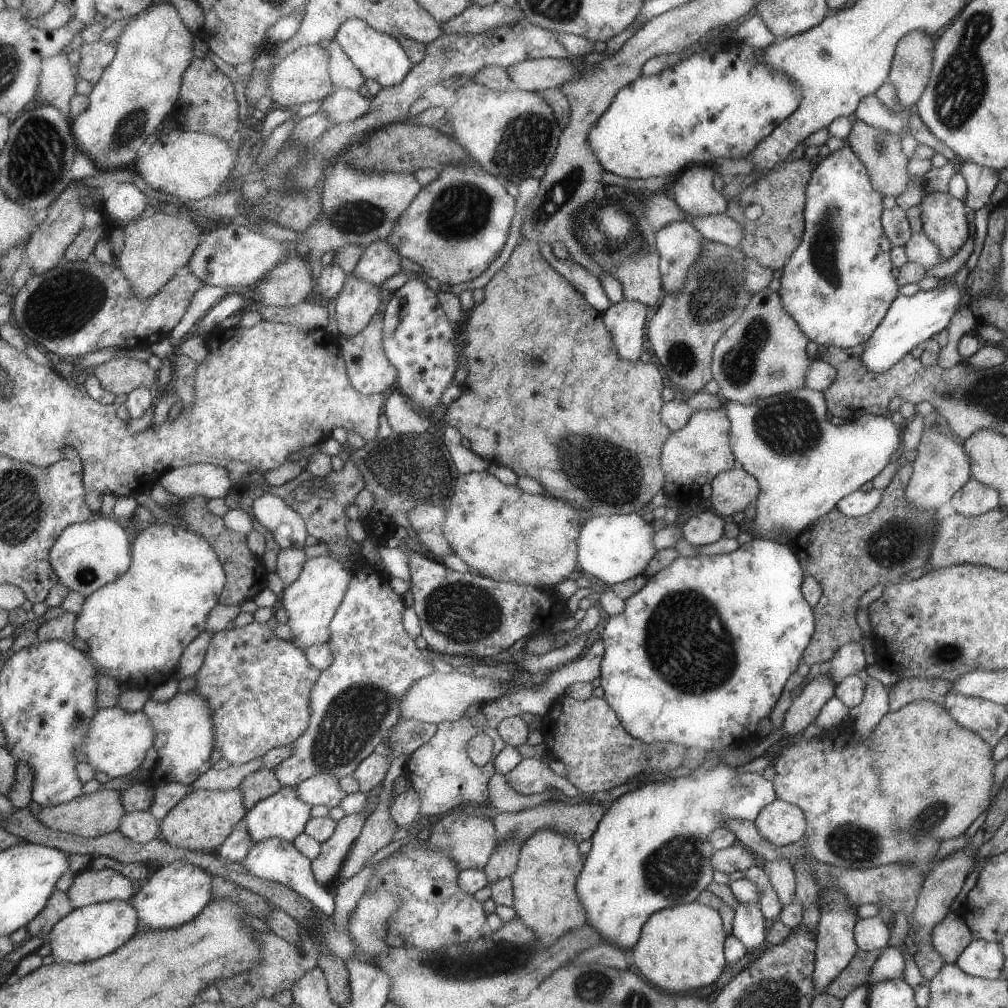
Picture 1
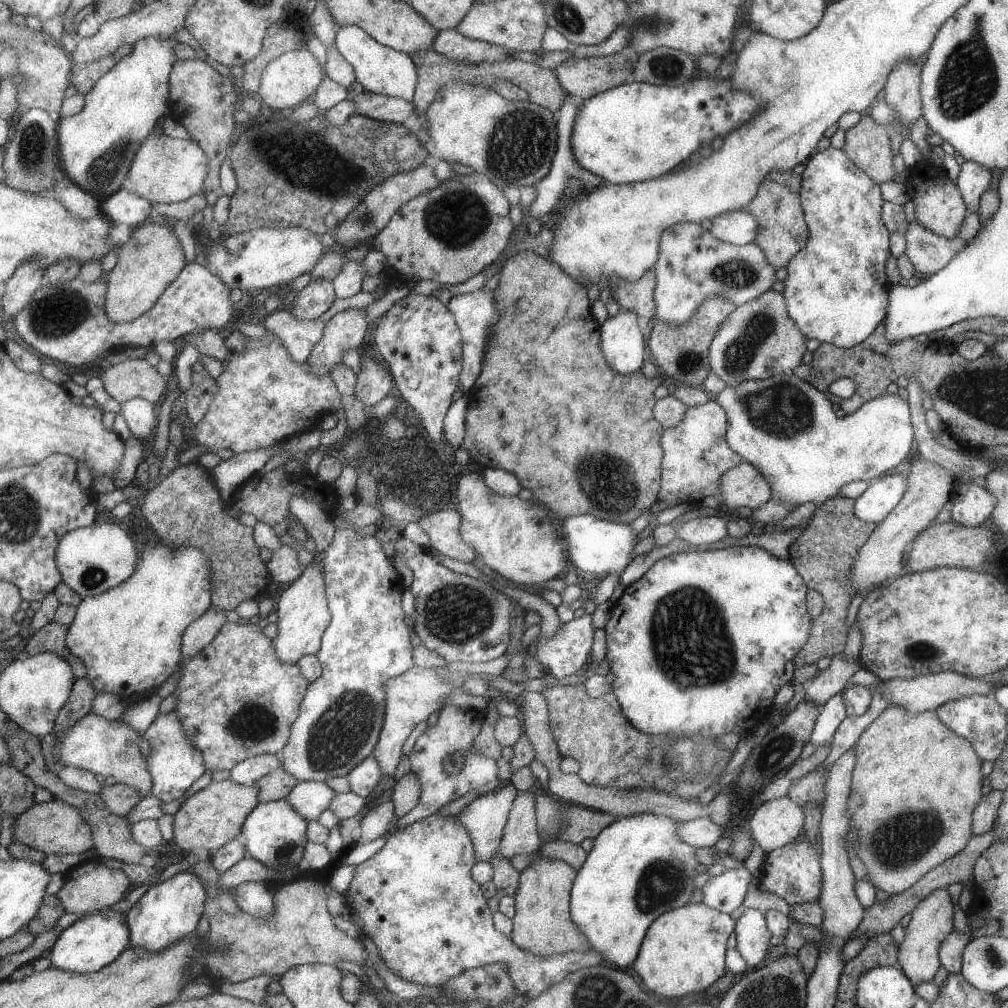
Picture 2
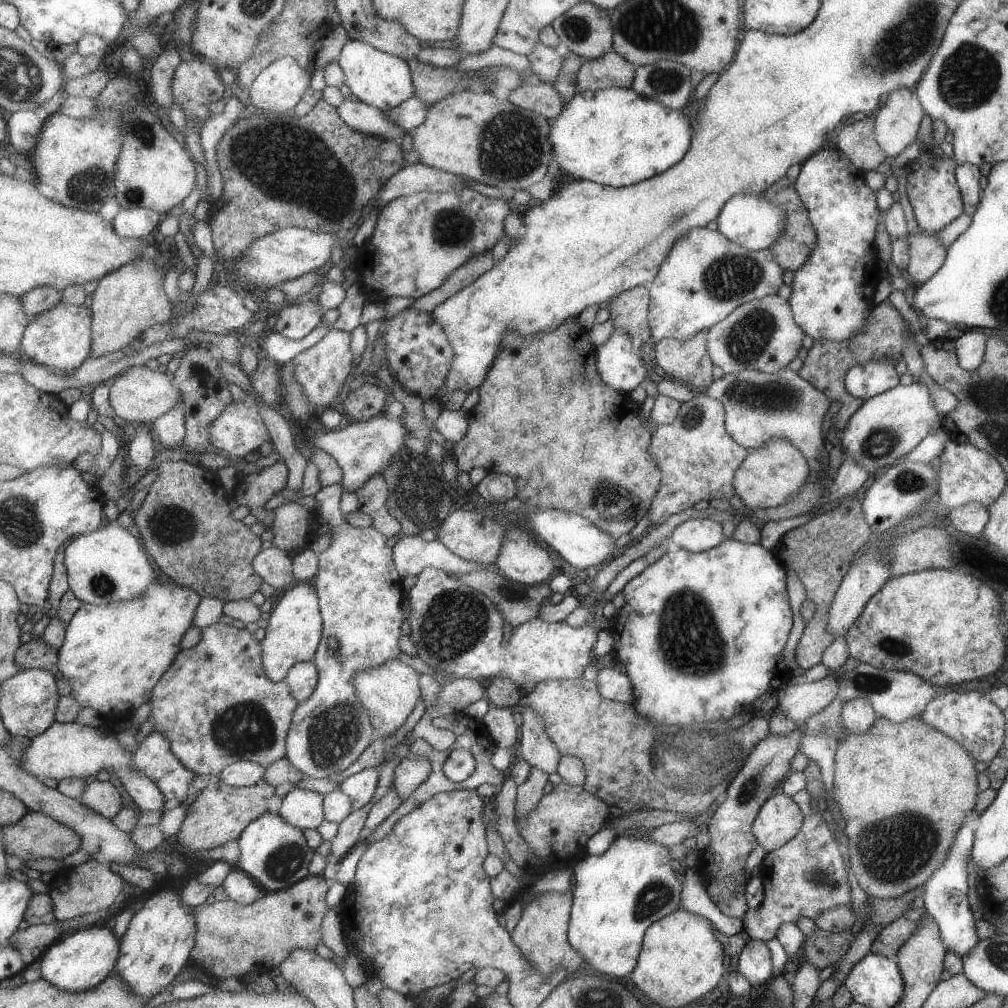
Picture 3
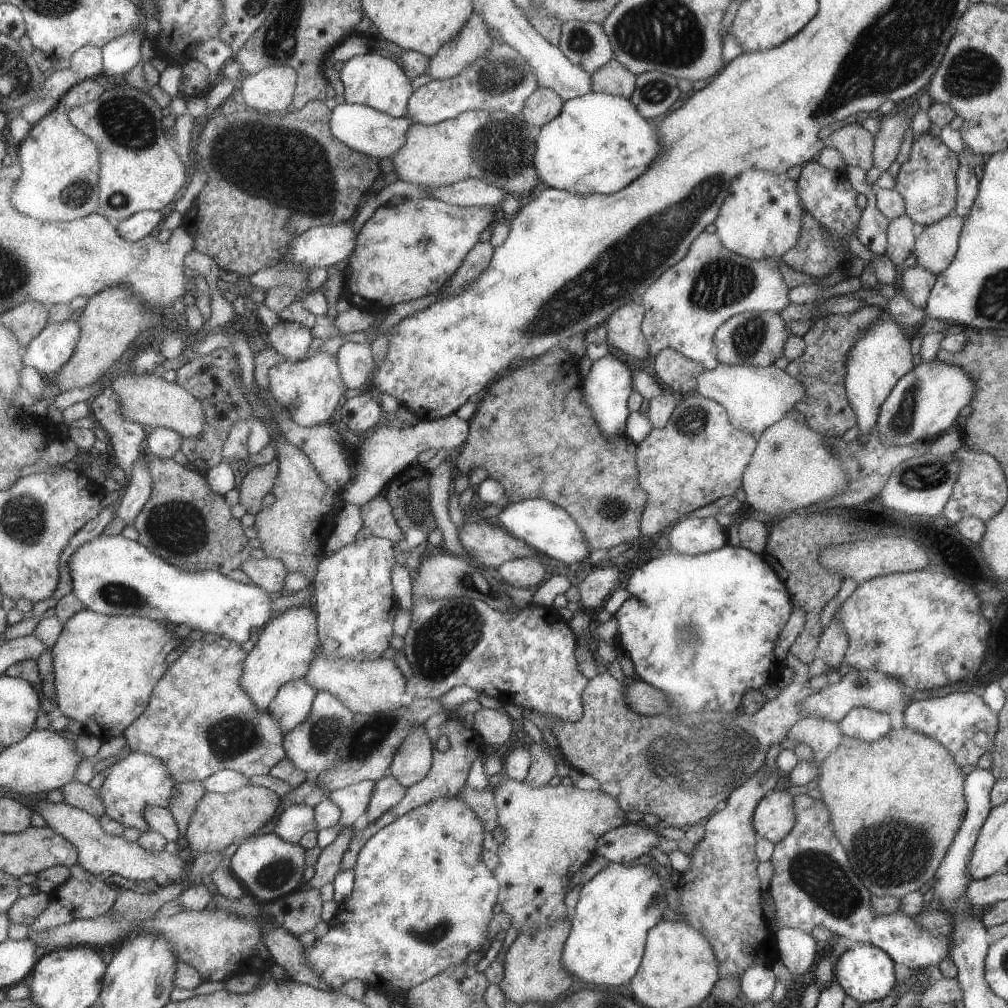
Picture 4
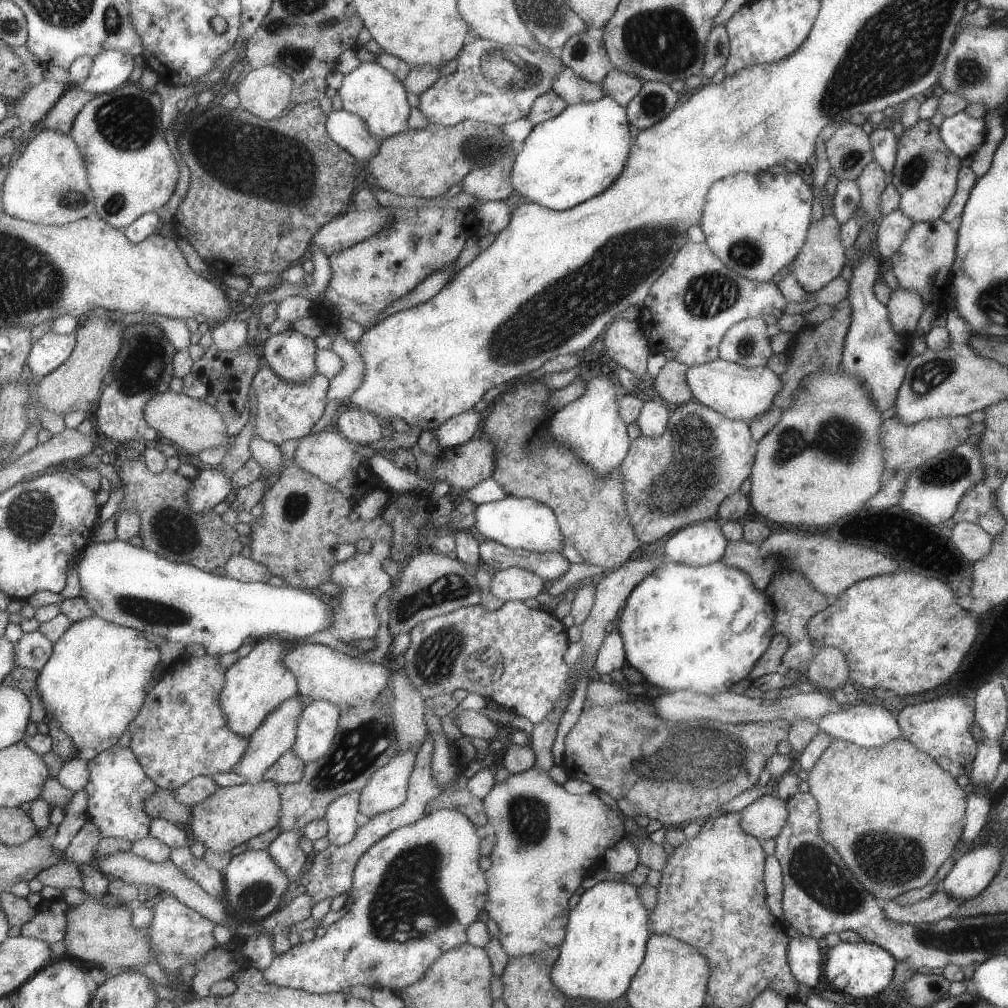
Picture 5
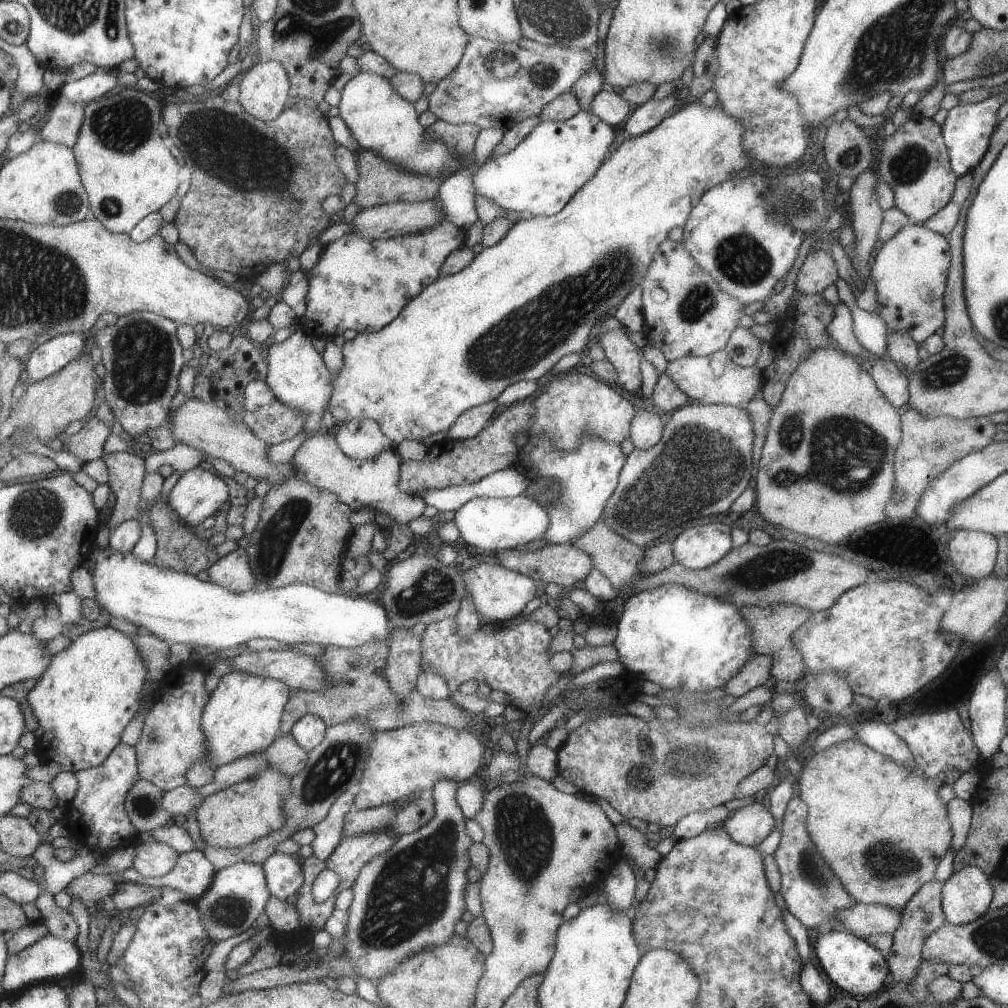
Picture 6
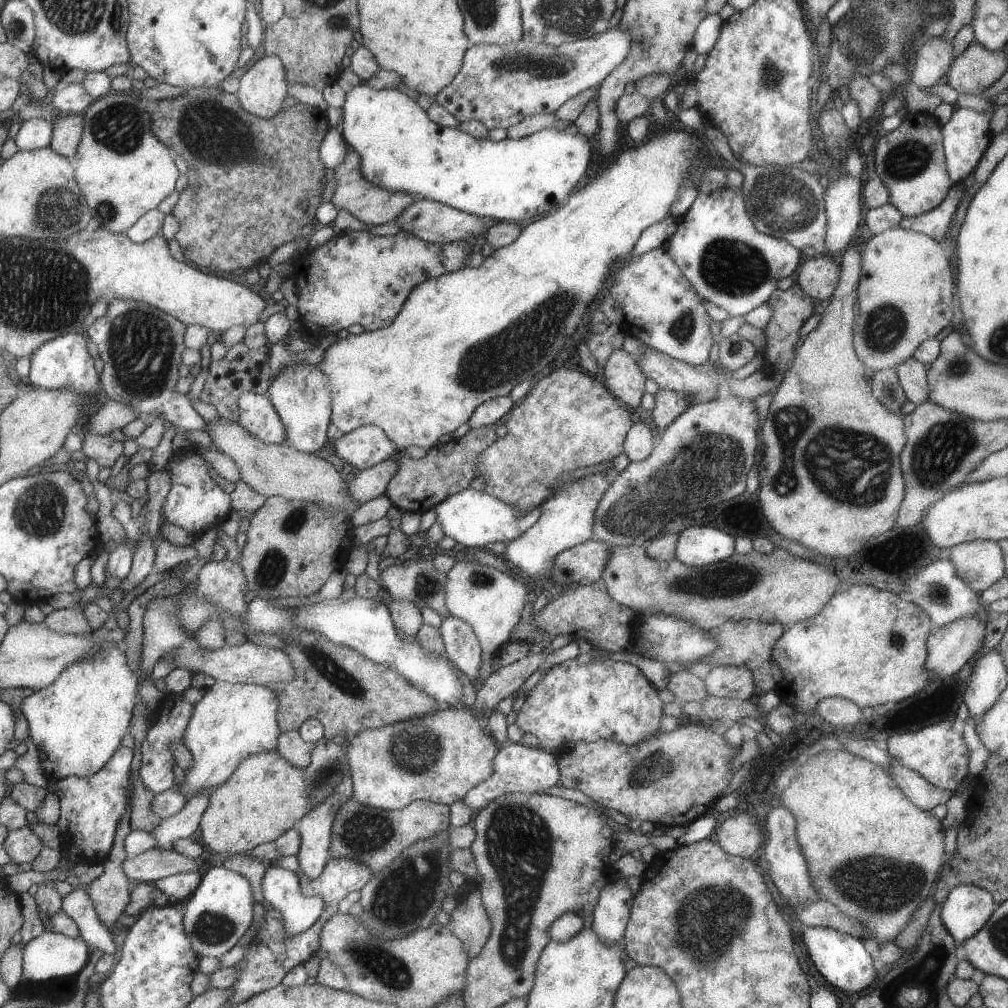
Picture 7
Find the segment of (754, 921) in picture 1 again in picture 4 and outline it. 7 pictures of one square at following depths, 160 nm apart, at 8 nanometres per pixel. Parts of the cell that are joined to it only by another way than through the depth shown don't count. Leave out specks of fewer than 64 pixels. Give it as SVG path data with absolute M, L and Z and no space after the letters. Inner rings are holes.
M757 962L749 965L738 979L742 1000L751 1004L769 998L775 984L775 976L770 966Z

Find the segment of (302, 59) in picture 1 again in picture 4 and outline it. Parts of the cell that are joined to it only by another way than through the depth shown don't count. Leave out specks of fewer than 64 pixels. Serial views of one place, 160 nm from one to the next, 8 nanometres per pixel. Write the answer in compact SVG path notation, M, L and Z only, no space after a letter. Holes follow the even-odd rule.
M273 65L248 75L241 90L245 102L263 112L281 112L289 108L298 89L298 72L292 66Z

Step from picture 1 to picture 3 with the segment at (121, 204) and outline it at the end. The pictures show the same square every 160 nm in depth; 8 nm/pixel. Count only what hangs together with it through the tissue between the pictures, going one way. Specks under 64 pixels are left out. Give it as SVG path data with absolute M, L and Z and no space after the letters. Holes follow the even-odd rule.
M149 207L123 208L117 220L112 223L121 236L145 239L159 226L163 217L160 212Z

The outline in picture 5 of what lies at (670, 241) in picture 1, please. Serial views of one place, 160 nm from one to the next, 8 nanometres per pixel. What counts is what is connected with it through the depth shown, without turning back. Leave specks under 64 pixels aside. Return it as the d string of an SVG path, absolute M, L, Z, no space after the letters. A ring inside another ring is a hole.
M689 240L676 252L668 268L653 282L644 300L639 306L637 321L647 336L650 352L659 352L666 359L676 360L686 367L695 367L719 358L720 341L736 322L767 314L778 319L786 304L785 297L773 281L757 282L743 278L727 268L705 241L694 243Z

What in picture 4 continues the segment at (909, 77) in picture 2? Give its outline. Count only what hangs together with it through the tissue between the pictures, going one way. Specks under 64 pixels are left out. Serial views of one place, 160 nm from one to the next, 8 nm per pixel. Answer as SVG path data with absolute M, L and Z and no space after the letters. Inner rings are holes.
M897 112L885 118L879 115L879 120L880 125L875 134L875 148L872 150L872 166L883 172L897 158L903 134L909 128L909 114Z

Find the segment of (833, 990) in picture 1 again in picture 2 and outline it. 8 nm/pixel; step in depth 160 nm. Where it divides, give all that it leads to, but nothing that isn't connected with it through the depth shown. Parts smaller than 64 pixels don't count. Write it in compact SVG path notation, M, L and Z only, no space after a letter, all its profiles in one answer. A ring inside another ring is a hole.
M889 933L873 935L853 958L844 962L838 980L836 1000L853 1003L857 990L857 979L863 973L875 967L891 966L897 966L892 936Z

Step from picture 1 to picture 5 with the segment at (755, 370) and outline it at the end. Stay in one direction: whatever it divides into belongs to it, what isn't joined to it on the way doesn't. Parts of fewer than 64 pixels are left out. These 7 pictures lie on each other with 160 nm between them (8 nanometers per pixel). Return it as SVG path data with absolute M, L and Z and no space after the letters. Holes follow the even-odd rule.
M761 317L736 322L720 341L719 358L744 367L765 367L773 353L771 333L771 328Z

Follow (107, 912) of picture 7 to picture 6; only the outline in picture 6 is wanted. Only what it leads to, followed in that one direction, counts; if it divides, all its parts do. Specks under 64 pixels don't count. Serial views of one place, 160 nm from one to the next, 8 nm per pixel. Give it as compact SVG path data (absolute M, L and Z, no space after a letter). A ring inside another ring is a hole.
M85 873L84 875L81 875L80 877L77 877L75 880L71 881L71 884L69 884L69 886L66 888L66 891L72 896L72 897L78 897L80 899L82 899L82 901L84 903L88 903L88 902L101 902L101 900L104 900L105 902L109 902L108 904L111 906L110 904L110 899L112 898L112 894L116 891L117 885L118 885L118 880L119 878L113 875L97 875L97 874L91 874L91 873Z

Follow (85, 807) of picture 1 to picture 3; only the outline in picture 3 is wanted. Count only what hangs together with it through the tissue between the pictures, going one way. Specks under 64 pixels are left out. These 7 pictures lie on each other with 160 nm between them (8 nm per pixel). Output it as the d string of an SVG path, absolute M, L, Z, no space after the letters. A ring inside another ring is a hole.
M37 811L28 812L19 822L4 828L6 854L20 856L23 862L35 859L52 858L61 862L65 856L82 848L81 835L68 824Z

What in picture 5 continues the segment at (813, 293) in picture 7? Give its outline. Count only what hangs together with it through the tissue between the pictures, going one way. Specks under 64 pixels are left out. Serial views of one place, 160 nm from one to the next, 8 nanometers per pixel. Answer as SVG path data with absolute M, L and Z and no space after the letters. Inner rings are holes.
M833 213L823 215L818 220L810 222L807 232L807 240L803 248L796 257L790 262L792 265L791 272L795 275L797 282L808 292L813 294L815 290L825 286L832 278L839 275L843 270L843 265L847 263L839 239L839 222L833 216Z

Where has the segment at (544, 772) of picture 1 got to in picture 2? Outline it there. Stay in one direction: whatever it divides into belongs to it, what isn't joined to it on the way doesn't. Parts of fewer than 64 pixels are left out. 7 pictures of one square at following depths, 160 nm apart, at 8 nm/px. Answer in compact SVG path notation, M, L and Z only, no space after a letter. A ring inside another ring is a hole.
M523 765L510 774L510 783L508 785L501 786L501 788L497 788L490 793L478 795L458 813L456 817L463 824L469 836L471 836L475 862L489 862L490 858L497 852L503 836L503 828L507 824L512 800L517 792L529 790L535 780L536 778L531 773L528 765Z

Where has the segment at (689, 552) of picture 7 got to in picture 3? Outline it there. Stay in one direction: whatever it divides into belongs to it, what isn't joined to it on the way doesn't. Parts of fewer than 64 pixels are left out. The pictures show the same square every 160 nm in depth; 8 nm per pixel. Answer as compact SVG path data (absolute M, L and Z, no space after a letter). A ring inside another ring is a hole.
M699 514L696 518L683 521L673 532L669 540L679 549L701 552L719 545L721 540L721 524L705 519Z

